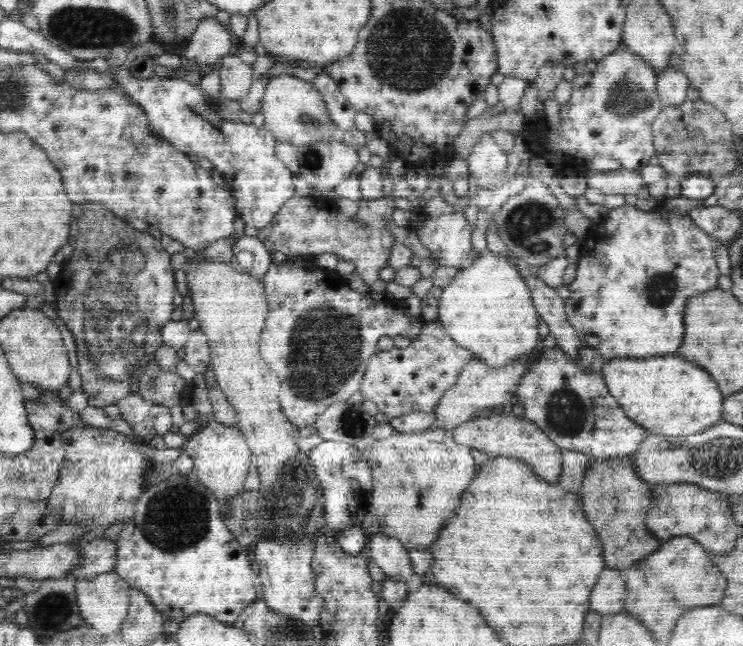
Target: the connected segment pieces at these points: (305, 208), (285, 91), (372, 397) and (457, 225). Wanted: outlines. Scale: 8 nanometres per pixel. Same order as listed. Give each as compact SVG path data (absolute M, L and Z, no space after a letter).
M294 196L282 206L273 224L258 231L258 240L264 243L270 254L281 252L288 258L295 255L311 257L327 252L336 254L339 260L352 262L366 284L374 284L379 279L380 268L387 266L395 242L389 225L393 223L396 207L394 198L384 196L375 200L362 198L359 204L358 215L351 219L339 212L334 201L329 198Z
M280 75L269 79L262 98L261 112L265 116L265 125L280 142L289 142L294 146L330 142L341 138L341 133L330 119L326 102L322 101L320 91L312 83L294 75Z
M439 320L428 322L418 338L405 349L378 350L369 358L360 382L363 398L377 404L379 412L392 418L410 412L435 412L443 394L457 384L458 375L475 358L472 351L452 339Z
M462 212L430 217L425 215L420 226L411 227L419 241L431 250L439 265L466 268L481 254L473 250L472 228Z

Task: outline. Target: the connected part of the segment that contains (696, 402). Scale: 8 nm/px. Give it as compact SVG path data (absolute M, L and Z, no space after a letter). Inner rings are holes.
M680 356L617 358L601 368L609 393L624 409L625 415L652 434L690 436L709 429L723 420L723 400L718 384L700 366ZM672 392L672 394L664 394Z

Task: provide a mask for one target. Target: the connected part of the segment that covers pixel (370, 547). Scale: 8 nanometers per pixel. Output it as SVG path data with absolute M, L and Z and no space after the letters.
M383 534L369 535L365 554L382 568L388 578L405 582L409 592L416 592L418 586L422 586L421 577L414 574L409 551L397 538Z

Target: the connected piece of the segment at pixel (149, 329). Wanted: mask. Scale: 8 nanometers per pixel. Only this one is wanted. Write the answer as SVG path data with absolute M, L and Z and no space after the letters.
M86 201L84 204L84 214L78 222L78 240L76 240L76 252L64 262L64 272L61 276L64 280L58 278L54 282L55 289L58 291L56 295L55 311L58 318L64 322L64 326L68 327L68 331L74 337L77 358L78 358L78 372L81 376L80 390L87 396L90 406L96 408L103 408L109 404L115 404L115 401L120 401L122 398L132 394L139 393L138 382L142 376L142 370L146 370L146 366L155 360L154 352L163 345L162 342L162 328L172 320L172 312L174 312L174 290L176 288L174 271L172 271L171 256L165 253L162 248L160 239L152 237L148 232L139 232L134 230L131 226L116 217L116 214L104 208L101 203Z

